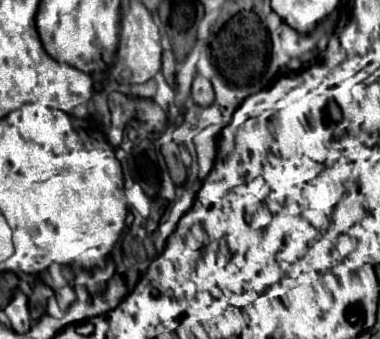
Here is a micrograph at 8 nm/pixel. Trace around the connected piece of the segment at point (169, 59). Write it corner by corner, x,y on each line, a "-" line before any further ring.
166,49
164,55
162,55
162,73
164,73
164,77
166,77
166,81
168,81
170,87
176,87
176,85
174,85
174,83
176,83
176,81
174,81
174,69
176,69
174,55
172,55
170,49

